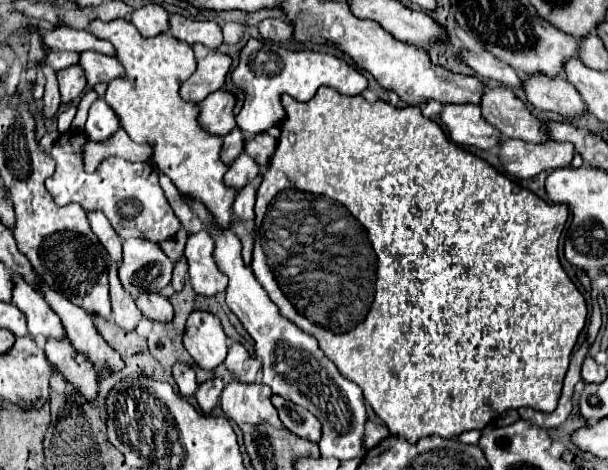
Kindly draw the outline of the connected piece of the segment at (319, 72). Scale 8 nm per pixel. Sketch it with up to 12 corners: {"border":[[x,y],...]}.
{"border":[[246,42],[232,80],[246,138],[282,124],[282,94],[360,96],[368,80],[336,56]]}

